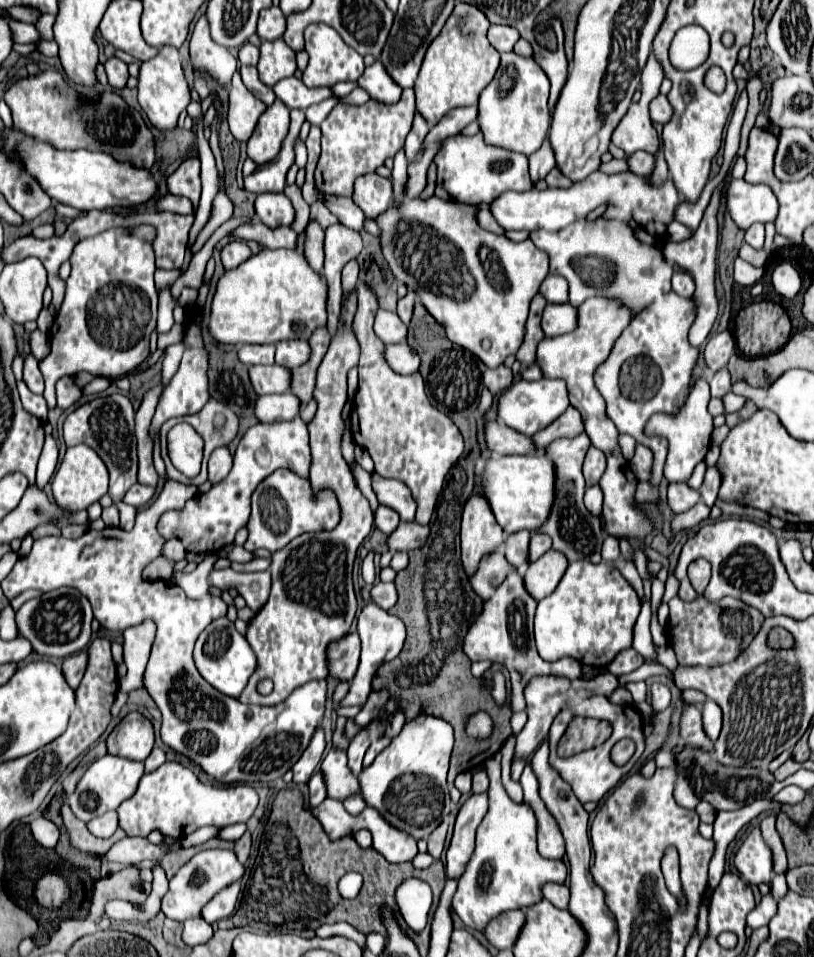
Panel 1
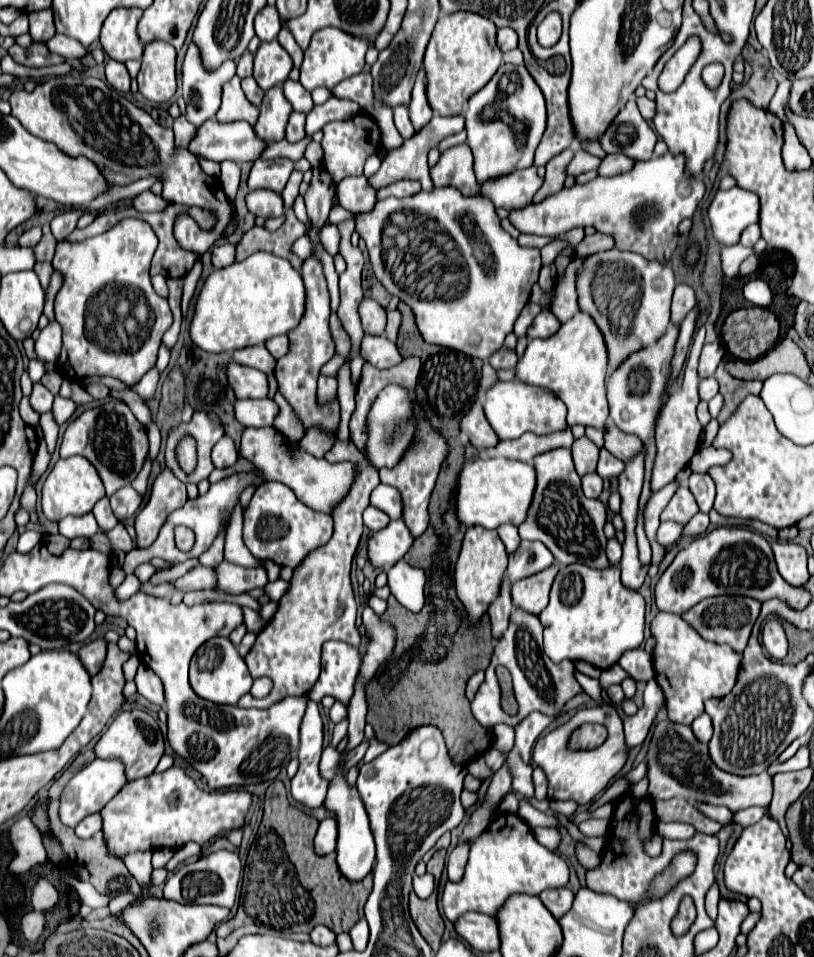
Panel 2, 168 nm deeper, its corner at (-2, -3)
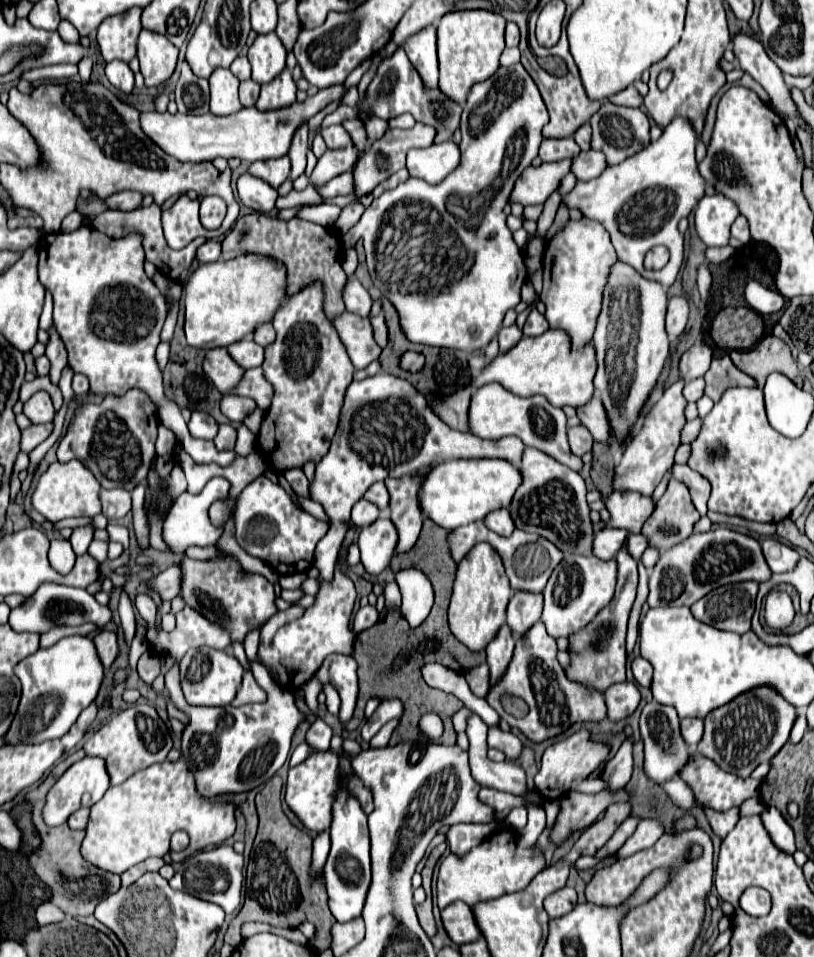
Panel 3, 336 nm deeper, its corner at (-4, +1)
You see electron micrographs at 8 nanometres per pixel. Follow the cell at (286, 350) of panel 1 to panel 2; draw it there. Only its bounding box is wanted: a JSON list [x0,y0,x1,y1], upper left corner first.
[265,336,289,358]

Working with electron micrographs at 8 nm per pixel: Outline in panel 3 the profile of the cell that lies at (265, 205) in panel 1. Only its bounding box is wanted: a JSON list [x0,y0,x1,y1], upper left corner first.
[237,174,279,214]

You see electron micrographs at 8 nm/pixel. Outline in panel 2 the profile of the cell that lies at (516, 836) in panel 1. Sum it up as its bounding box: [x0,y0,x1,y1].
[441,814,567,922]

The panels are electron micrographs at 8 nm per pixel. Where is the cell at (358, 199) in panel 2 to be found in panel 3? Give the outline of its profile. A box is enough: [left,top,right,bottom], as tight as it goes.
[317,172,355,198]

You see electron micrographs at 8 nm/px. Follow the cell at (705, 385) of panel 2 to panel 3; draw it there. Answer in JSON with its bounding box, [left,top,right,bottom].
[683,378,705,402]

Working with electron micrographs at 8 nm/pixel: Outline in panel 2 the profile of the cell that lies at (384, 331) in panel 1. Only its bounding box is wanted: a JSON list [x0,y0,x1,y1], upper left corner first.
[359,298,385,336]

